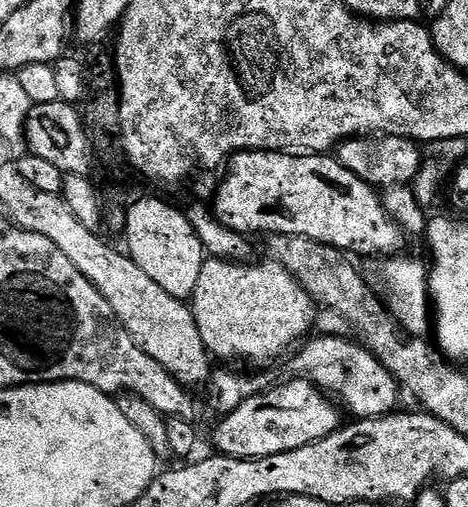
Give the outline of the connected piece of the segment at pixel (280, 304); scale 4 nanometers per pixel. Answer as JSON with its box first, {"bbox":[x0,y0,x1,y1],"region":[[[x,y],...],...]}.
{"bbox":[191,258,319,364],"region":[[[209,258],[206,259],[205,265],[203,266],[203,274],[199,274],[199,286],[195,286],[195,290],[191,297],[193,317],[199,326],[199,334],[203,338],[206,350],[216,357],[218,361],[220,361],[219,359],[246,360],[249,364],[269,364],[272,360],[279,359],[288,348],[294,347],[293,349],[296,349],[298,345],[310,335],[308,332],[312,330],[313,323],[317,320],[317,312],[319,313],[319,305],[317,301],[307,294],[305,287],[301,285],[301,283],[298,282],[283,265],[277,263],[277,261],[272,258],[265,258],[265,261],[263,261],[262,264],[257,263],[258,262],[234,262],[232,260]]]}

